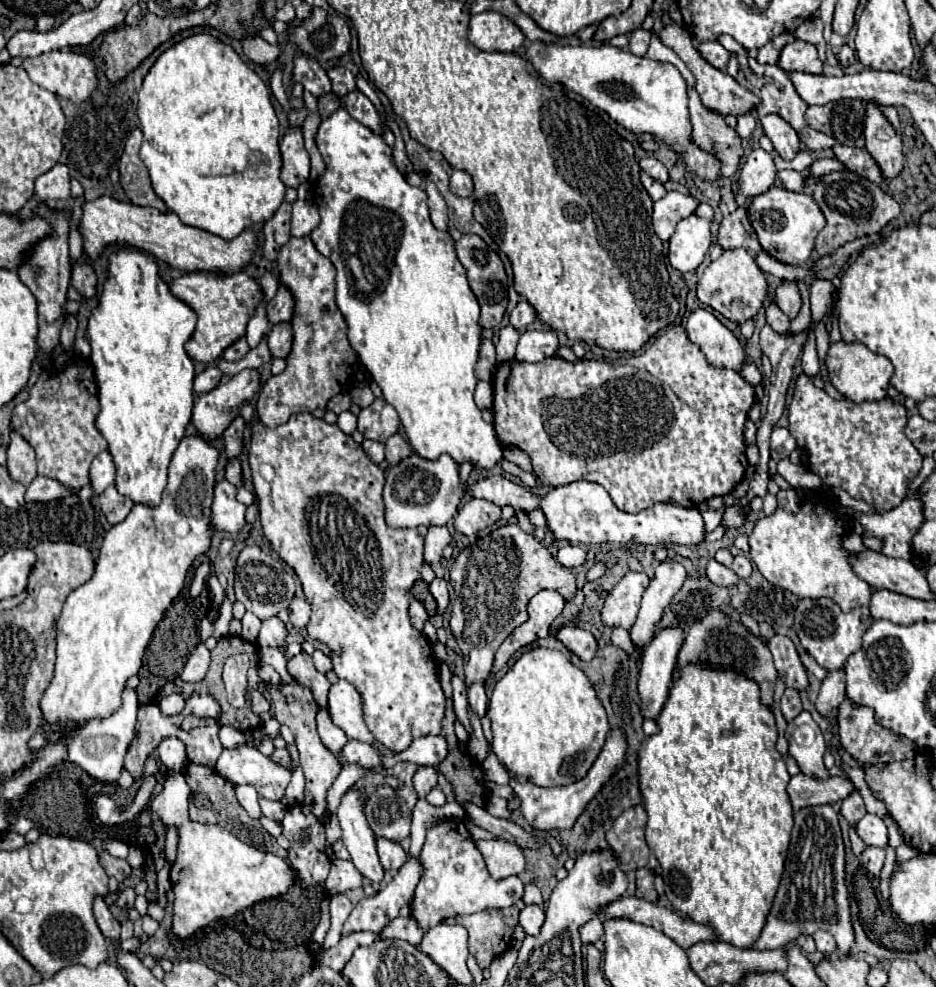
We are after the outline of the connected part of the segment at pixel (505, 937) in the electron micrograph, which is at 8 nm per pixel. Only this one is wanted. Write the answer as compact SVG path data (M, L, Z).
M517 901L509 909L499 909L499 911L485 909L455 919L455 923L463 925L469 931L469 953L477 959L481 969L489 967L495 957L499 957L509 949L519 911L523 907L525 903Z

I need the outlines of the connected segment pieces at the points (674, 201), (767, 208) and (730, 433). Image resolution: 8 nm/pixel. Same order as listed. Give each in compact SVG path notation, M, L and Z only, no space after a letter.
M667 191L667 195L653 203L653 227L661 241L669 241L675 231L675 225L693 215L699 201L691 195L683 195L679 191Z
M771 187L767 193L761 193L751 201L749 219L759 235L761 247L777 261L789 265L805 263L809 259L815 237L825 227L825 217L813 195L795 193L779 187Z
M681 325L667 327L655 341L649 345L649 349L643 351L639 357L629 357L629 359L619 359L615 363L609 361L597 361L597 359L579 359L579 361L565 361L559 357L549 357L539 363L517 363L517 361L507 361L503 363L495 377L493 377L493 387L495 387L495 401L493 401L493 411L495 411L495 431L501 441L501 445L507 447L519 447L529 453L531 463L533 463L533 473L541 483L547 483L551 487L567 485L573 481L593 481L599 483L607 489L611 495L613 503L621 511L643 511L653 507L655 503L673 503L679 507L699 507L703 501L715 497L715 495L727 495L733 491L737 481L741 483L745 475L745 439L743 439L743 427L747 421L747 411L755 401L755 391L749 383L741 379L739 373L735 371L719 371L711 367L703 355L699 355L699 347L687 339L687 333Z

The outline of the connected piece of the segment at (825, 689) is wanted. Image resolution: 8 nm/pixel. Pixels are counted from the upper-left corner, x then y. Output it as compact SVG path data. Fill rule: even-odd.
M843 669L829 673L829 677L823 681L821 691L817 695L815 707L823 717L831 717L831 713L845 701L843 691Z

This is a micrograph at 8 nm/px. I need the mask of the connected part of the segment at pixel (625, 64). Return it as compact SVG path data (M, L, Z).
M533 41L523 57L531 67L549 83L561 83L569 91L575 91L591 105L605 111L613 121L623 125L631 133L651 133L671 147L681 161L705 181L715 181L719 177L721 161L695 145L691 139L691 119L689 119L689 97L687 83L679 69L671 63L653 61L647 55L637 57L631 51L619 47L587 47L587 45L557 45Z

